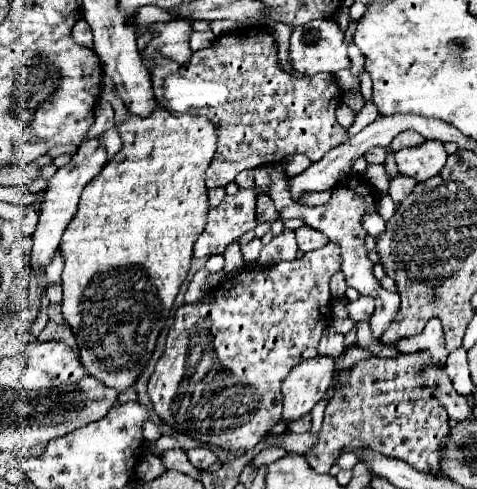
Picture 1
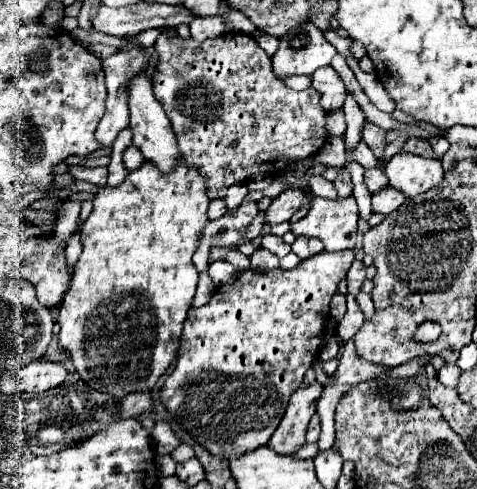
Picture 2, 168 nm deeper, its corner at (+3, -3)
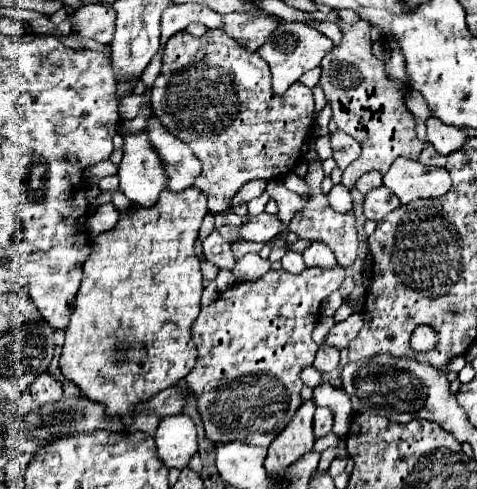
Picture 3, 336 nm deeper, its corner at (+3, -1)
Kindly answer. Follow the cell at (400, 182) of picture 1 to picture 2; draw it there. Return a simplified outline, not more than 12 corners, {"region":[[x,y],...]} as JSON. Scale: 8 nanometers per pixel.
{"region":[[394,187],[372,195],[372,211],[390,215],[406,197]]}

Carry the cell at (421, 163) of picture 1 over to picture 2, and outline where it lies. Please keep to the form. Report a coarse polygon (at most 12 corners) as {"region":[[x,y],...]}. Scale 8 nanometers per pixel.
{"region":[[396,153],[390,185],[416,197],[444,179],[440,159]]}

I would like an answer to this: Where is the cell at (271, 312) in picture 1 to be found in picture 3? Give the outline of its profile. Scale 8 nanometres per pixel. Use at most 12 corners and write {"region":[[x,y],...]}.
{"region":[[344,267],[202,307],[186,375],[212,443],[268,447],[302,405]]}

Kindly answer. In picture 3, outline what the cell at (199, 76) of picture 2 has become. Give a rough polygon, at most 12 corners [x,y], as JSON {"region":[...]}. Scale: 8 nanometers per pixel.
{"region":[[224,31],[176,33],[158,121],[222,213],[302,161],[312,91]]}

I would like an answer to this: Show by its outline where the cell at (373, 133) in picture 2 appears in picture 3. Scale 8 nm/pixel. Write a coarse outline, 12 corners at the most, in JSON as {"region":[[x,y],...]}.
{"region":[[334,9],[320,63],[336,127],[362,146],[352,189],[422,145],[406,83],[372,55],[370,23]]}

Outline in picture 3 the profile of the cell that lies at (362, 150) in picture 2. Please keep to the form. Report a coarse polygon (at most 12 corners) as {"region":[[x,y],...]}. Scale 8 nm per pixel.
{"region":[[342,131],[330,135],[338,167],[344,171],[358,155],[360,143]]}

